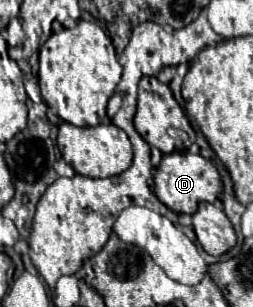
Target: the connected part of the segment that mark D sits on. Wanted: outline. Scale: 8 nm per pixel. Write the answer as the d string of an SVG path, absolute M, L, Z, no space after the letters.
M174 152L164 154L162 162L154 168L154 192L170 210L178 214L194 214L200 202L216 202L220 198L222 182L216 166L210 160L192 152Z

